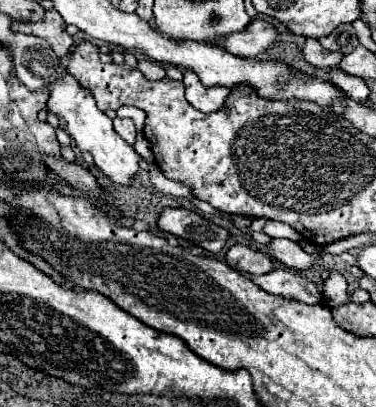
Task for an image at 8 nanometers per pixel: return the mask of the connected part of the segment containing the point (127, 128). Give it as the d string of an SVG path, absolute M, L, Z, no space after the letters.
M114 118L114 130L116 130L128 144L134 144L136 128L134 128L134 122L132 122L132 120L128 120L128 118Z

